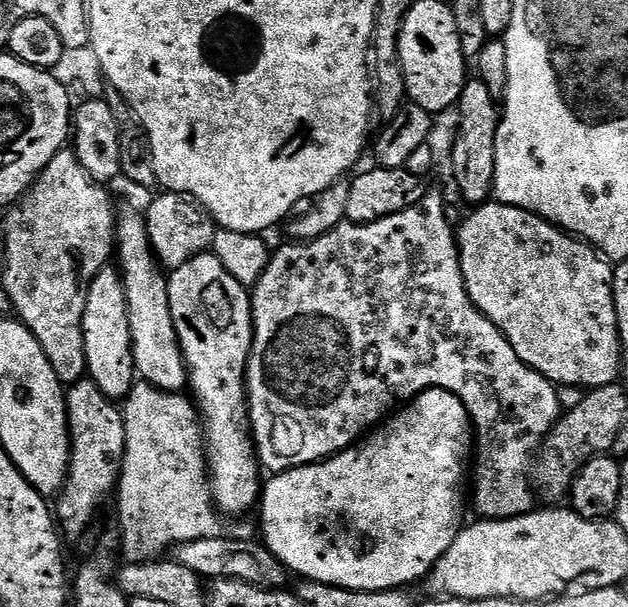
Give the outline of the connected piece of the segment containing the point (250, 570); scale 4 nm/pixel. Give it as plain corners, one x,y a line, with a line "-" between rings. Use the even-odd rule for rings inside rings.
230,536
219,538
199,538
195,542
178,544
175,549
175,559
187,570
195,570
195,574
206,581
214,580
242,580
256,588
281,590
291,579
291,573
270,548
264,543
252,540
232,540

